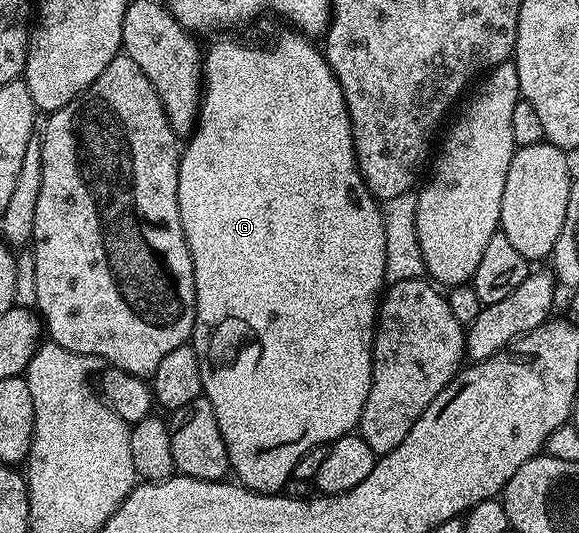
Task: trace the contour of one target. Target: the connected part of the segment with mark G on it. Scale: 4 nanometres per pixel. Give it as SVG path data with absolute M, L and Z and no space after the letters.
M294 31L287 33L276 42L272 48L254 48L251 44L242 44L239 40L215 40L211 49L206 49L203 61L203 94L199 102L199 119L194 132L182 145L179 157L179 177L177 178L177 202L181 214L181 226L187 239L187 245L193 258L193 270L195 271L195 331L193 333L193 347L197 354L197 362L201 366L201 382L203 383L202 395L213 406L217 414L217 426L221 426L221 438L225 438L225 446L231 463L230 471L235 472L234 479L242 487L250 488L253 492L266 492L279 494L295 475L297 462L309 450L313 450L318 444L330 445L343 436L354 433L359 426L361 410L365 406L365 398L369 398L371 389L371 347L375 341L375 322L379 314L379 302L385 291L385 226L383 225L383 210L380 201L371 195L361 178L359 163L355 157L355 143L353 142L353 130L349 110L345 106L345 94L341 94L341 86L329 66L326 55L314 48L308 37Z

